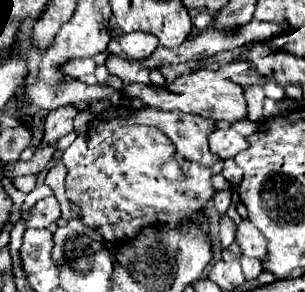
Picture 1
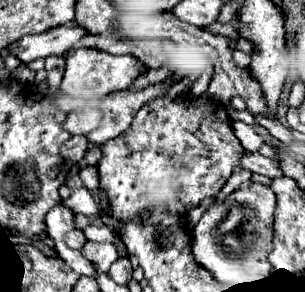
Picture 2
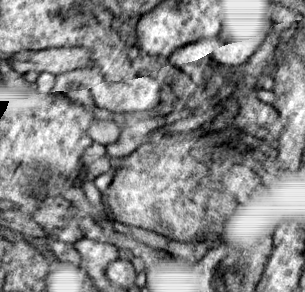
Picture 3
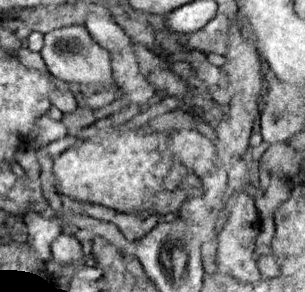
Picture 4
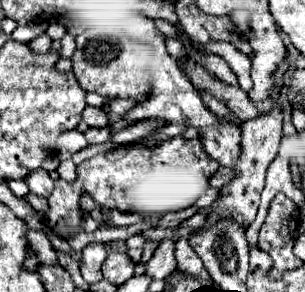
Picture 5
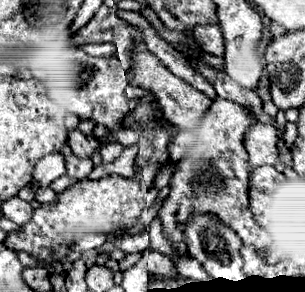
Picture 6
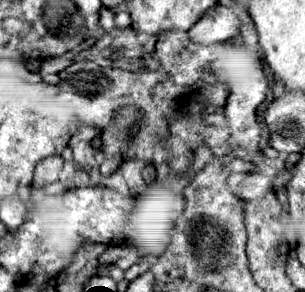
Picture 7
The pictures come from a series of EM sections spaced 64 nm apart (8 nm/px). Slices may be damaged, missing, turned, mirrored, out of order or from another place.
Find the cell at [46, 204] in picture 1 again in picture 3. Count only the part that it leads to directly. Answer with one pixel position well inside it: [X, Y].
[250, 191]

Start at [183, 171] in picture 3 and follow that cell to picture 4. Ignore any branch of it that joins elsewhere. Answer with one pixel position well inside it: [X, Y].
[118, 168]

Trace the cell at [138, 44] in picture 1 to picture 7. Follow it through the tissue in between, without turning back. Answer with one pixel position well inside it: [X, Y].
[219, 24]

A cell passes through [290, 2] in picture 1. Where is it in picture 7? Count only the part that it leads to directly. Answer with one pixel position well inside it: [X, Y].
[64, 15]

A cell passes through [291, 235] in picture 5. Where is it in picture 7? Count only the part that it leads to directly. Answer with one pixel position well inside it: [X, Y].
[266, 248]

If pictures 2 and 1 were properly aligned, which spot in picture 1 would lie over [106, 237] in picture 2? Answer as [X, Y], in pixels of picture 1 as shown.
[219, 262]

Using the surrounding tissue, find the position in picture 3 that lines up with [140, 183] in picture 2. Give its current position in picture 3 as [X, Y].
[147, 200]

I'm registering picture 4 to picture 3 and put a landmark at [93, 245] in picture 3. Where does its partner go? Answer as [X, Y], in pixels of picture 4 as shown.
[39, 218]

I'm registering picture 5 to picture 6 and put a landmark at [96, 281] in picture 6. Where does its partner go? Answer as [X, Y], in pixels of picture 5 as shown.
[115, 271]

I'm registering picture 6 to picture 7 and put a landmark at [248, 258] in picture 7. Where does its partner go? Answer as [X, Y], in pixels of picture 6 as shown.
[251, 201]

